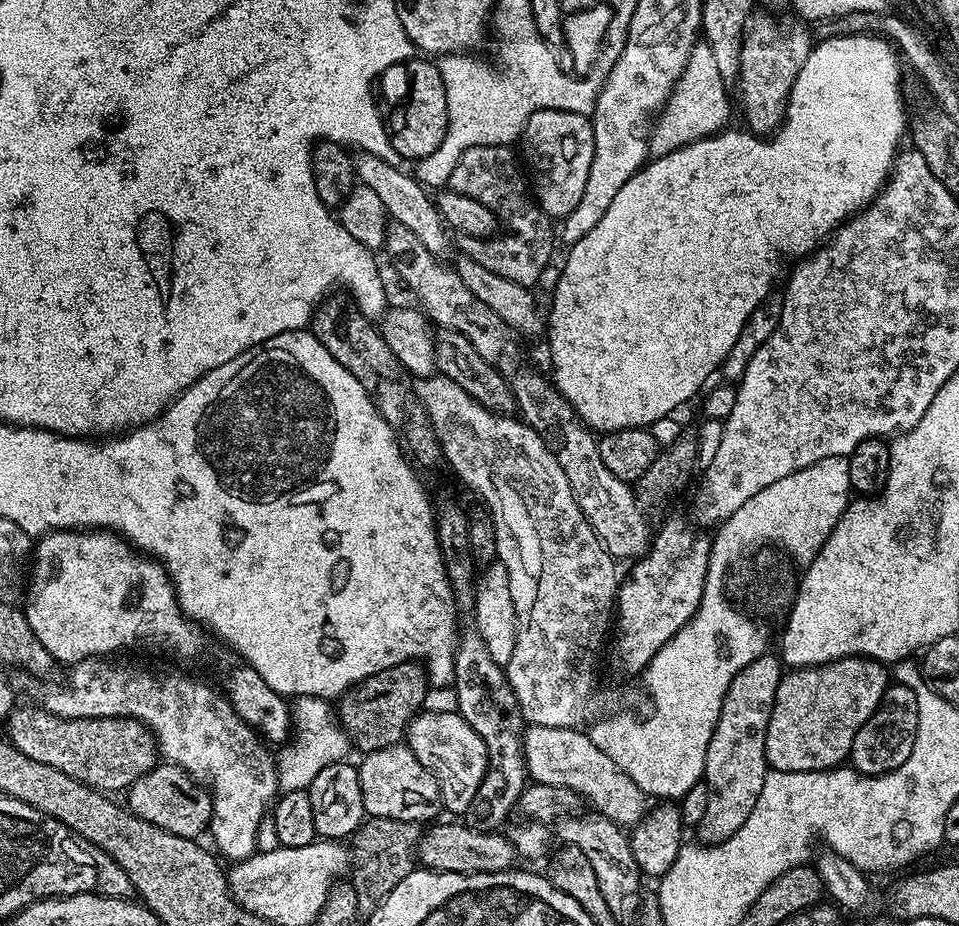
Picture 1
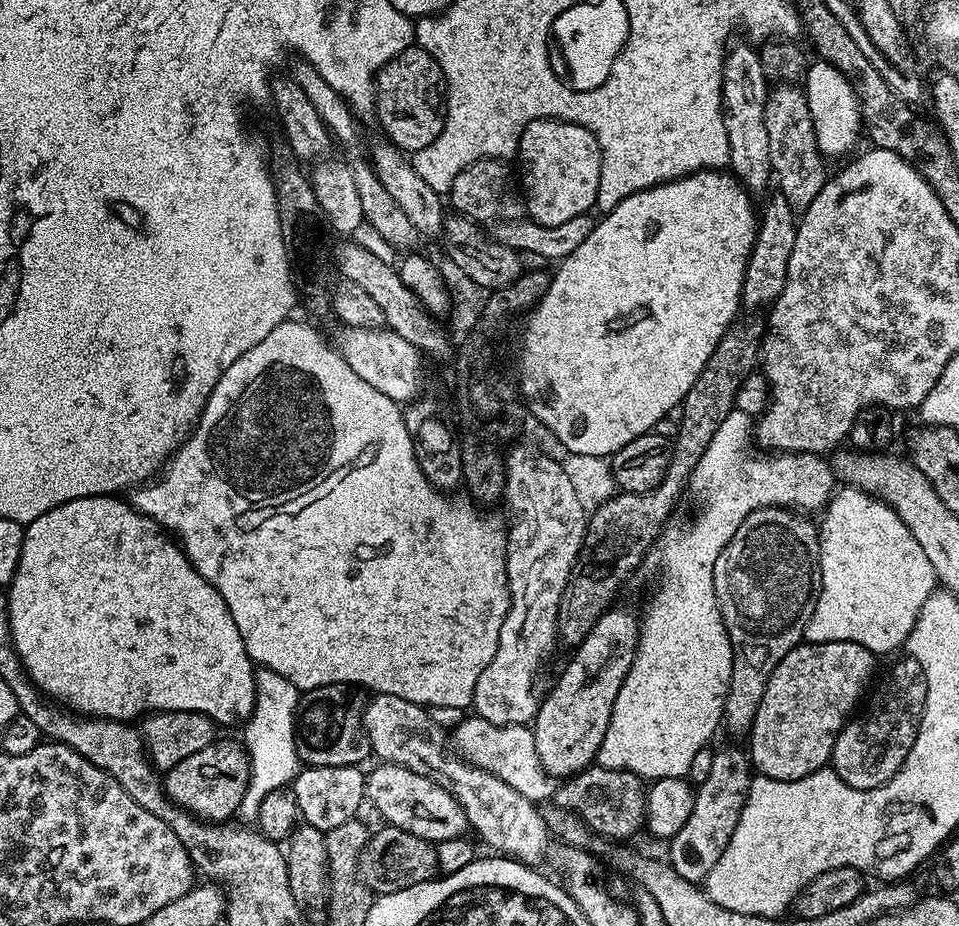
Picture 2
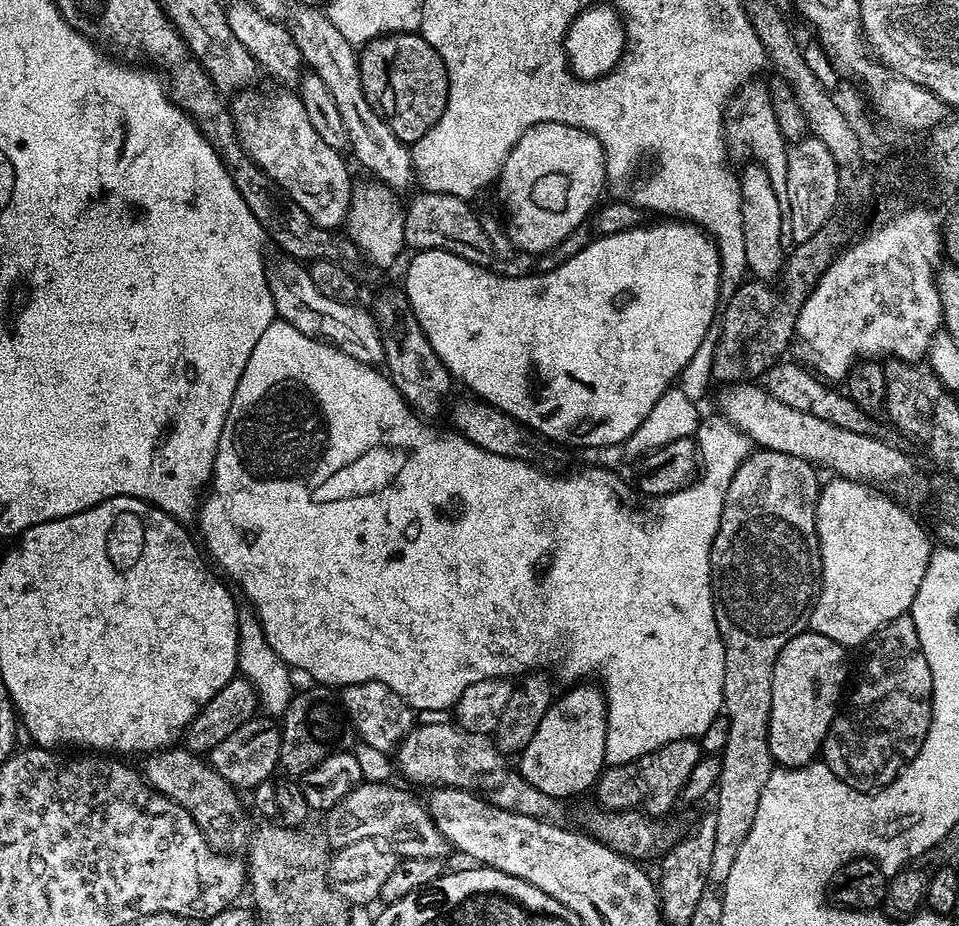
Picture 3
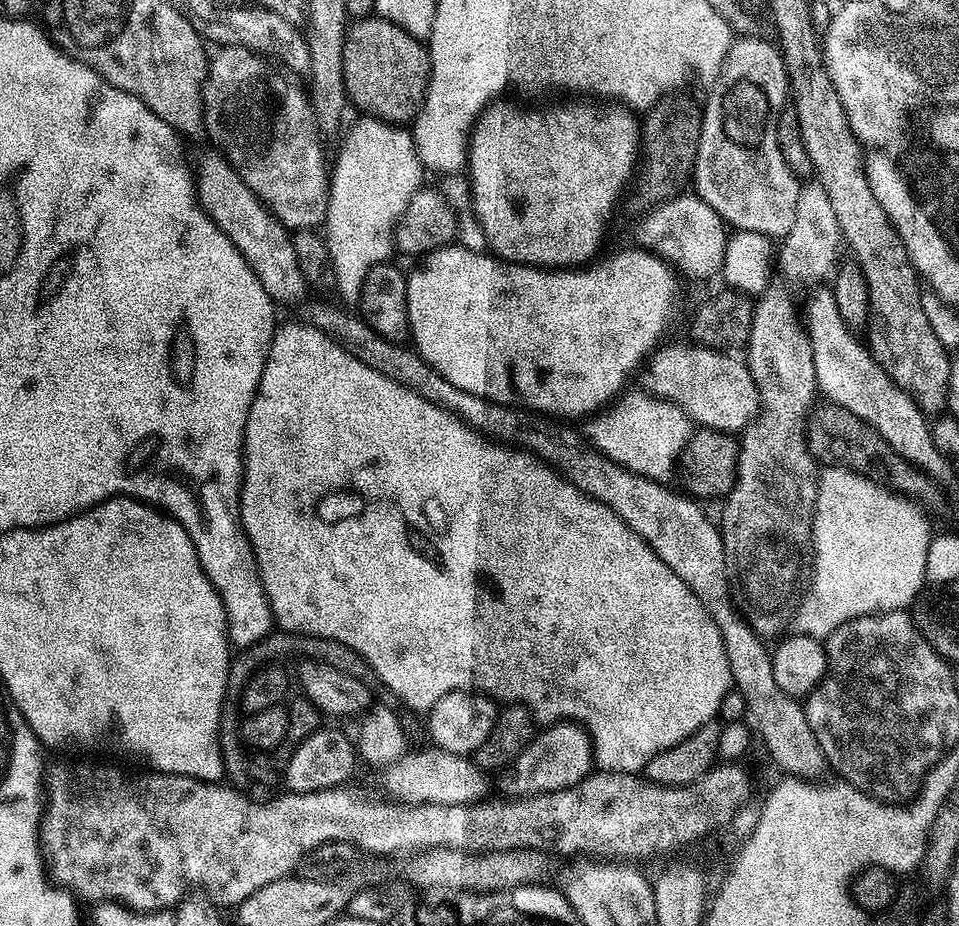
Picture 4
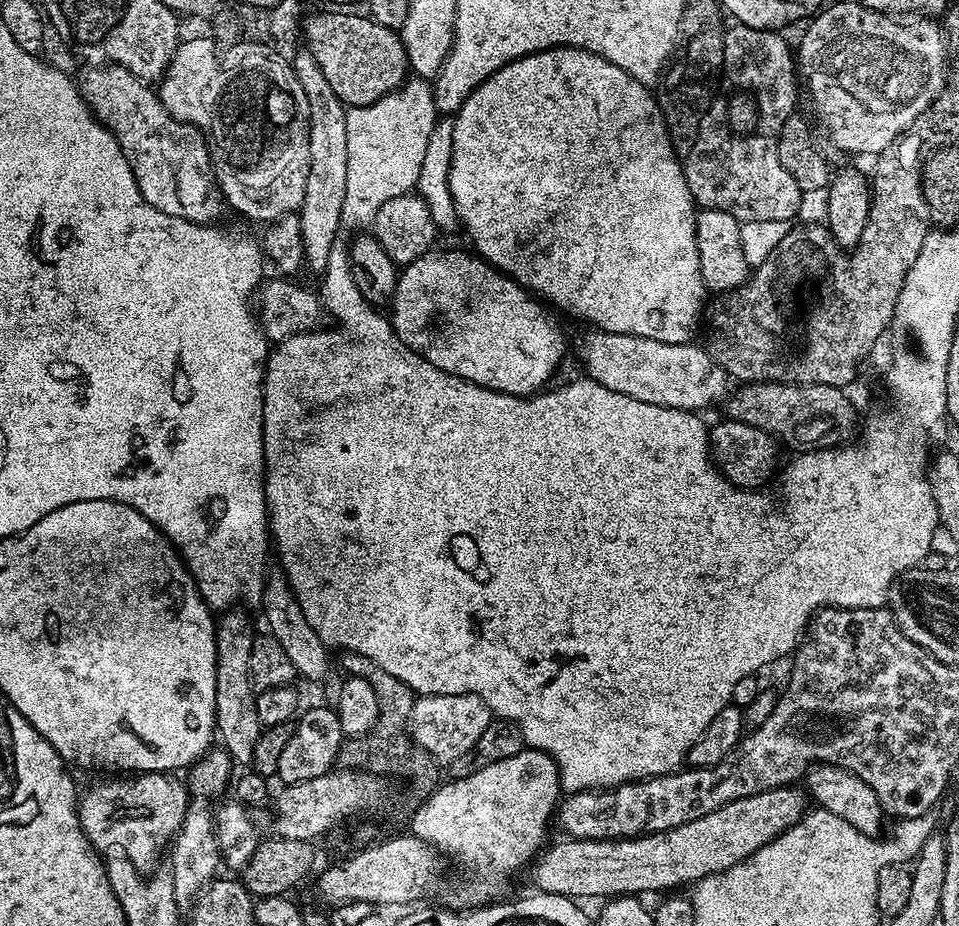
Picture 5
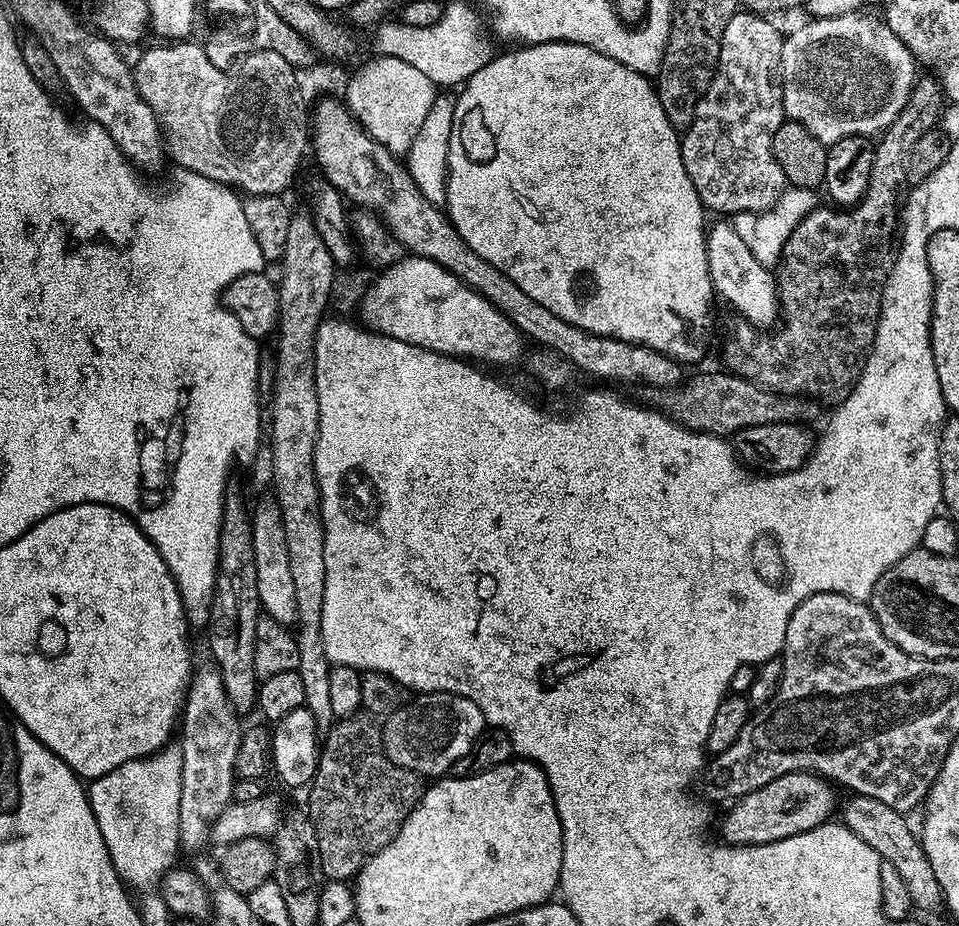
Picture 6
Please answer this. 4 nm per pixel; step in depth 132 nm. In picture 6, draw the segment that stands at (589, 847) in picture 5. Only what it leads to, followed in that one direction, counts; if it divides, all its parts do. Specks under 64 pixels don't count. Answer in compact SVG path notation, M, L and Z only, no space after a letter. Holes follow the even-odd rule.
M791 772L766 782L758 790L739 797L728 816L728 832L733 843L769 844L784 836L793 836L806 830L814 830L819 824L833 819L837 789L825 777L811 772Z

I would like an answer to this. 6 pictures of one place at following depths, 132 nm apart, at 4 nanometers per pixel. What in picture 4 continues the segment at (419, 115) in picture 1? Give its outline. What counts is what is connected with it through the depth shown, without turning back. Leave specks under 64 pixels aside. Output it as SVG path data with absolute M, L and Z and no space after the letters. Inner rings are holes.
M375 14L369 16L369 20L360 20L356 25L353 23L344 34L344 93L351 107L357 108L357 113L404 126L416 119L424 104L432 69L428 49L417 37L402 30L402 26L381 20Z

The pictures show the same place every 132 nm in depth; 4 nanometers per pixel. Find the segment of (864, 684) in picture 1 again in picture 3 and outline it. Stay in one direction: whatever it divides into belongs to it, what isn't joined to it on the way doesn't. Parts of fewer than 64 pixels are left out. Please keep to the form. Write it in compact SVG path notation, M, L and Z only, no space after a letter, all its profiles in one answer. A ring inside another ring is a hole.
M806 630L778 654L770 686L768 749L781 768L805 768L821 755L824 739L842 704L840 687L848 676L845 645L822 634Z

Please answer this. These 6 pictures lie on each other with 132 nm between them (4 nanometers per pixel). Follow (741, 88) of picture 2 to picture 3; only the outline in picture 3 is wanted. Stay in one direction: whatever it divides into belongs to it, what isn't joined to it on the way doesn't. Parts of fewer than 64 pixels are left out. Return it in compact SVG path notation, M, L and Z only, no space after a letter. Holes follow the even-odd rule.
M748 162L744 169L739 169L740 177L740 197L742 198L742 238L746 242L746 262L748 271L757 280L765 282L781 275L786 263L786 217L782 214L782 209L778 207L778 194L774 194L774 185L770 182L770 174L755 162Z

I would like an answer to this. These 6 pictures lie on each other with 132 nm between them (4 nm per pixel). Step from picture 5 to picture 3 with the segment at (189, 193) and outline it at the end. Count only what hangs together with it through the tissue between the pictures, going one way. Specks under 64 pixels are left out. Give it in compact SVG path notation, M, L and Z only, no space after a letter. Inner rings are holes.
M280 258L276 265L268 268L268 285L279 319L302 330L302 334L335 344L338 350L350 354L350 358L358 358L358 362L373 366L383 365L382 337L371 311L367 307L359 308L359 303L356 302L347 304L334 302L334 298L326 298L326 294L322 294L322 290L314 286L307 267L301 261Z

